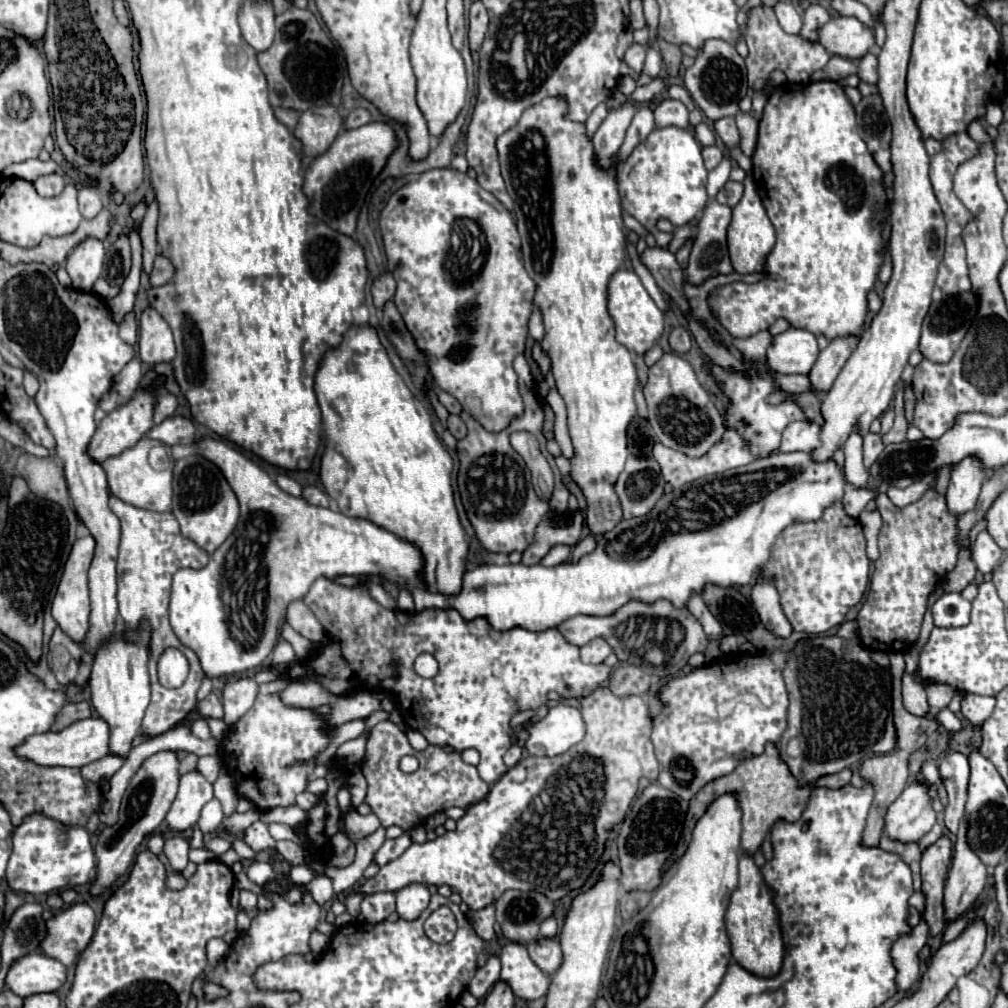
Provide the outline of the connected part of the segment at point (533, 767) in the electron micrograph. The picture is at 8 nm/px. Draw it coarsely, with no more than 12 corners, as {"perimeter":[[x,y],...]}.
{"perimeter":[[603,685],[587,733],[525,757],[435,841],[347,897],[449,885],[471,911],[507,889],[581,889],[639,779],[643,697]]}

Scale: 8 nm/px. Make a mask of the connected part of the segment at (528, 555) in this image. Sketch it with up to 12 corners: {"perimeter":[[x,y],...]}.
{"perimeter":[[549,511],[523,565],[537,565],[557,545],[575,545],[583,513]]}

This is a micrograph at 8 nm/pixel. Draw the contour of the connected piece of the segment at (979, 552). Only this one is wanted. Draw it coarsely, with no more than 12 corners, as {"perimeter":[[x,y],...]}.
{"perimeter":[[981,531],[973,561],[981,573],[993,571],[1003,557],[995,539]]}

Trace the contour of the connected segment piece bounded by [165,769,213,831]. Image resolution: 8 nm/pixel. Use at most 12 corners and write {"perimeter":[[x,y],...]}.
{"perimeter":[[195,769],[181,777],[167,813],[173,831],[193,827],[213,785]]}

